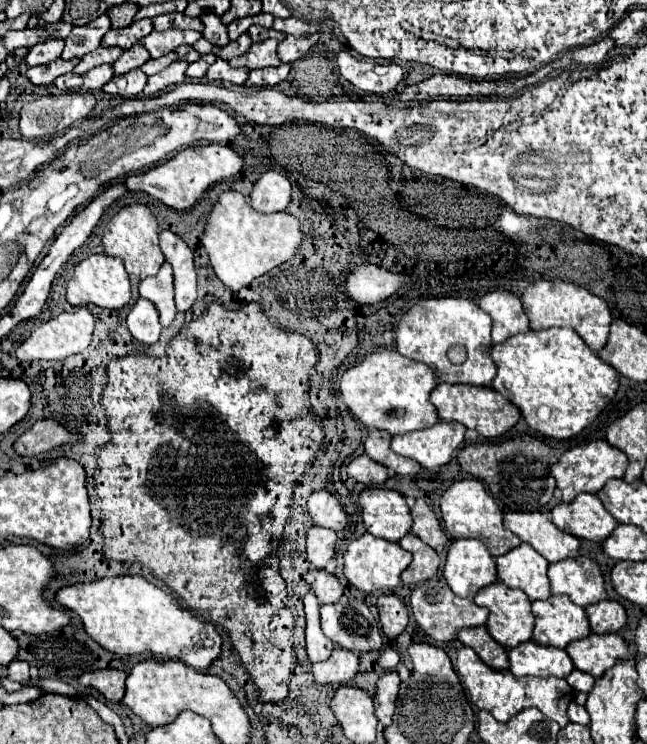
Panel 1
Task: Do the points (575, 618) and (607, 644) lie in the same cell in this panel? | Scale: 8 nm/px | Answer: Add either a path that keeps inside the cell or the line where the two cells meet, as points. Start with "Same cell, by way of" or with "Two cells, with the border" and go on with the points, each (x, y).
Two cells, with the border (565, 649), (572, 641), (583, 639), (584, 637), (587, 637), (591, 632)

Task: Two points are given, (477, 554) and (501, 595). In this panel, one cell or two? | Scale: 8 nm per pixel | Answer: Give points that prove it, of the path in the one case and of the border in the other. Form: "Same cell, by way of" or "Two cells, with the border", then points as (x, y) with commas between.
Two cells, with the border (473, 599), (476, 596), (476, 593), (480, 589), (482, 589), (482, 587), (494, 584), (497, 580)

